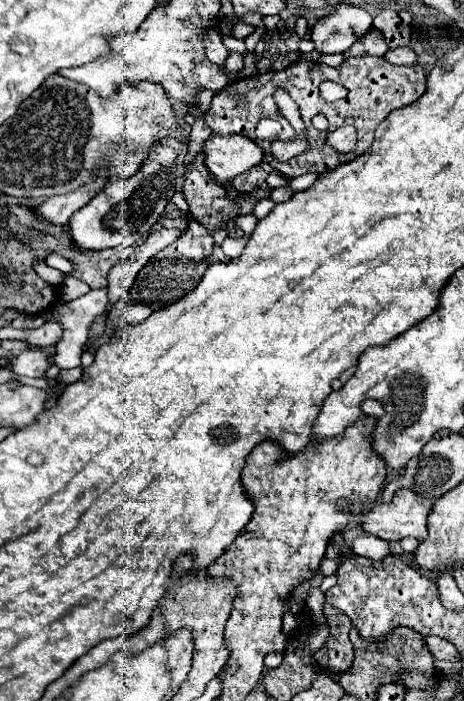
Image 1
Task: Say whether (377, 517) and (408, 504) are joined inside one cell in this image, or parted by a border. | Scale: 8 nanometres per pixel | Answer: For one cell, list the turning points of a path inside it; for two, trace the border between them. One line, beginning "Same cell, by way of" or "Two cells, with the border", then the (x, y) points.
Same cell, by way of (392, 512)

